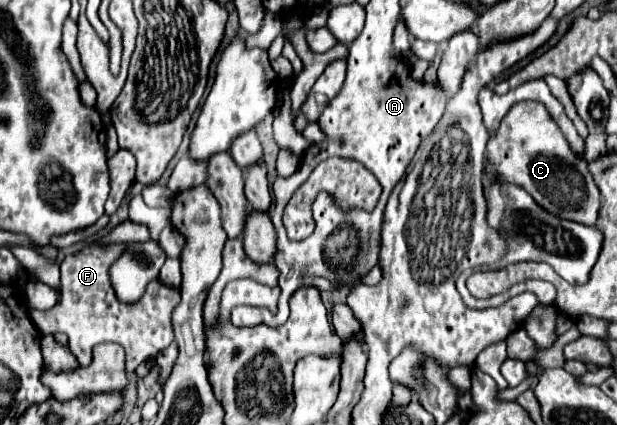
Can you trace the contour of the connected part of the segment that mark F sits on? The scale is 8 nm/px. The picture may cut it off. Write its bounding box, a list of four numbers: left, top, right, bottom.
[30,243,180,375]

